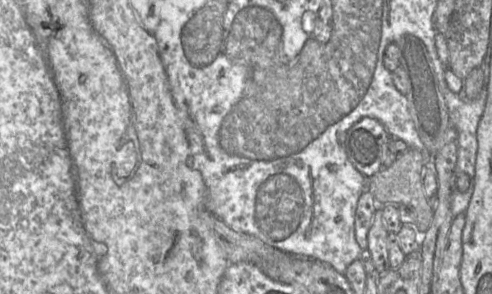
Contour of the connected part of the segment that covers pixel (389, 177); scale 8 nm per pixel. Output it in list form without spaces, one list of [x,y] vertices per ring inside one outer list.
[[[414,148],[408,150],[397,158],[390,167],[382,168],[372,177],[368,178],[367,190],[374,196],[377,203],[381,206],[386,204],[408,204],[411,205],[417,215],[414,224],[418,234],[424,234],[431,225],[433,219],[433,207],[427,198],[422,184],[423,155]]]

